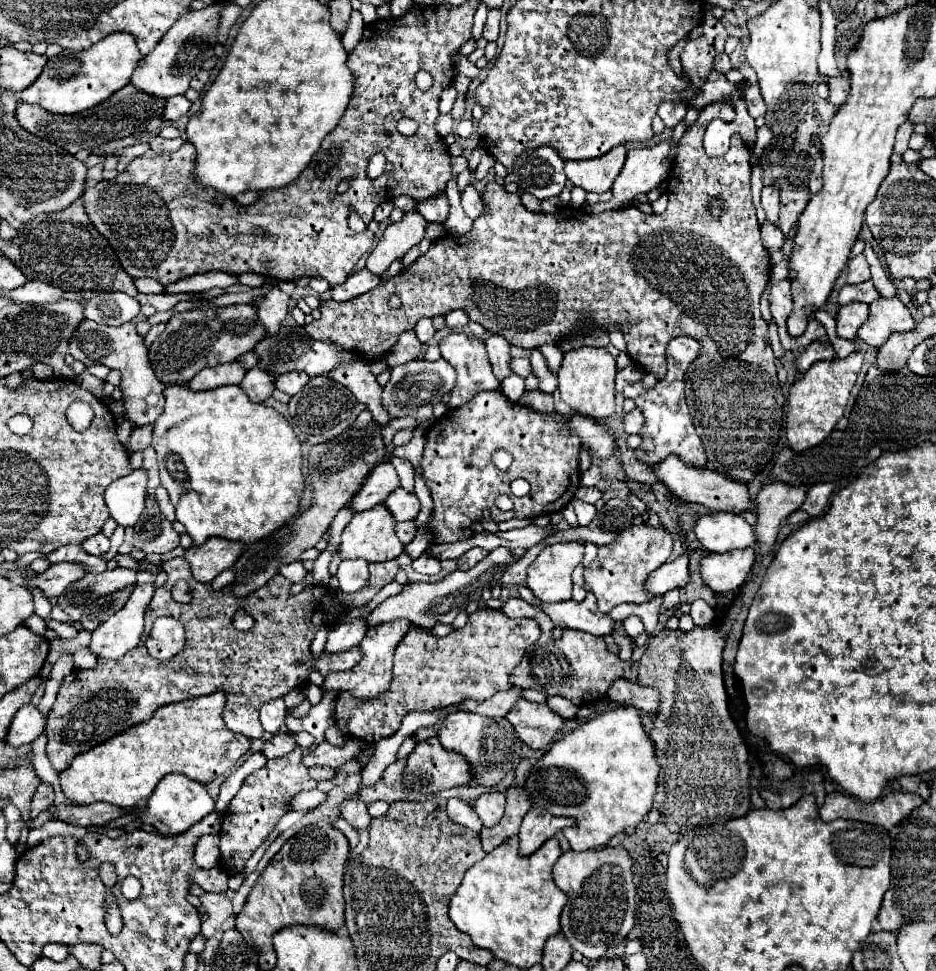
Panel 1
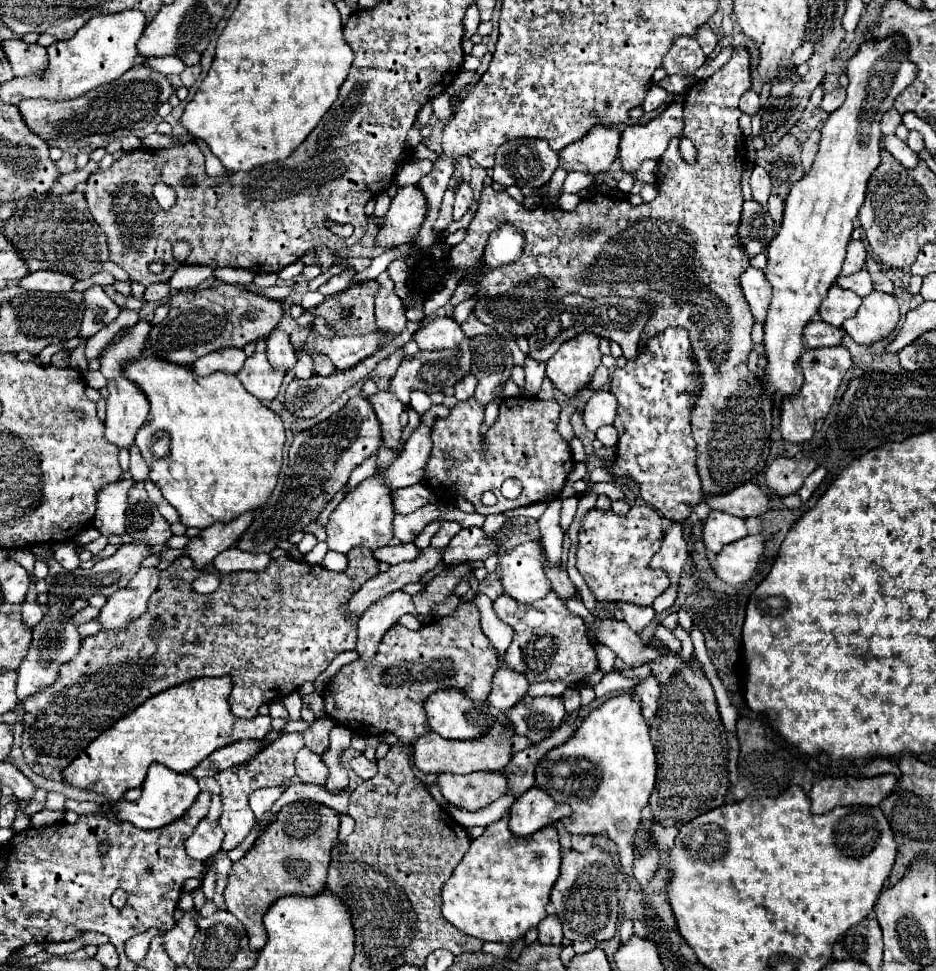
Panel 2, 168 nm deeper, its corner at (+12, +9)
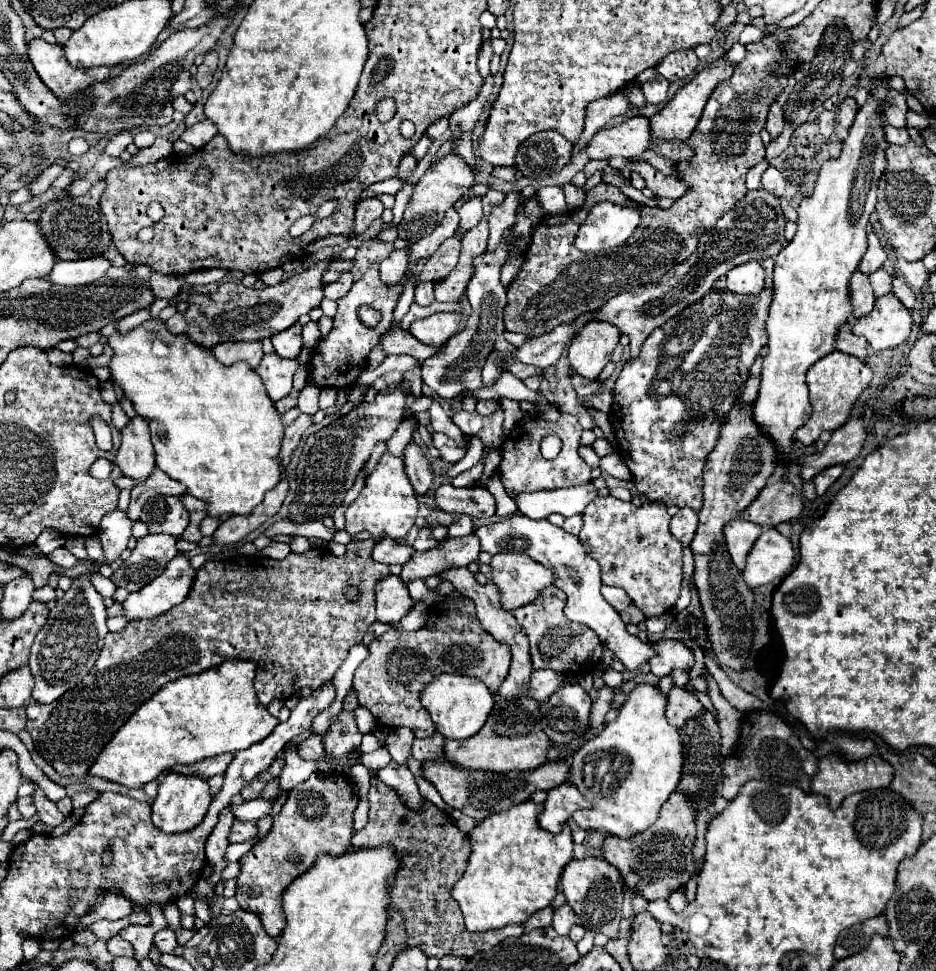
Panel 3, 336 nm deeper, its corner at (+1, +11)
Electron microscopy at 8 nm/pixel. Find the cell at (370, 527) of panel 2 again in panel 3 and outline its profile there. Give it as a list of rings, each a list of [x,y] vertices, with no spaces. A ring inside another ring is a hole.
[[[385,451],[377,467],[367,475],[365,489],[347,507],[345,531],[351,535],[359,531],[369,531],[377,541],[383,539],[383,533],[391,539],[399,539],[399,537],[405,537],[407,531],[415,525],[417,509],[419,509],[417,495],[411,483],[407,481],[407,473],[403,469],[403,455],[391,455],[389,451]]]

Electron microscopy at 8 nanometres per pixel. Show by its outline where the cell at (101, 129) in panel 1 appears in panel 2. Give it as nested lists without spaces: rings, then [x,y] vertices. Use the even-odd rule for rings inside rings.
[[[136,65],[128,69],[116,83],[96,87],[72,101],[48,101],[48,99],[24,99],[18,103],[20,115],[28,129],[40,139],[80,139],[96,133],[114,133],[118,129],[142,129],[158,117],[158,107],[168,101],[174,87],[166,75],[152,67]]]

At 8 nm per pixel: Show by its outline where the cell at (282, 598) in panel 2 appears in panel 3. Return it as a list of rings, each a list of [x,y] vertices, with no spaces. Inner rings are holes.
[[[351,541],[343,557],[335,557],[327,547],[311,547],[303,555],[289,553],[285,559],[265,559],[263,555],[229,557],[205,563],[193,581],[191,593],[181,605],[155,619],[129,621],[119,633],[107,633],[99,661],[87,677],[61,699],[41,705],[27,705],[27,725],[39,755],[61,775],[87,775],[113,733],[163,685],[185,675],[201,673],[227,659],[249,659],[257,663],[255,689],[263,705],[273,699],[285,701],[301,689],[319,689],[331,681],[345,661],[351,645],[363,641],[367,627],[375,621],[375,583],[387,577],[389,567],[371,559],[375,541]],[[353,585],[361,591],[359,603],[345,599],[345,589]]]

